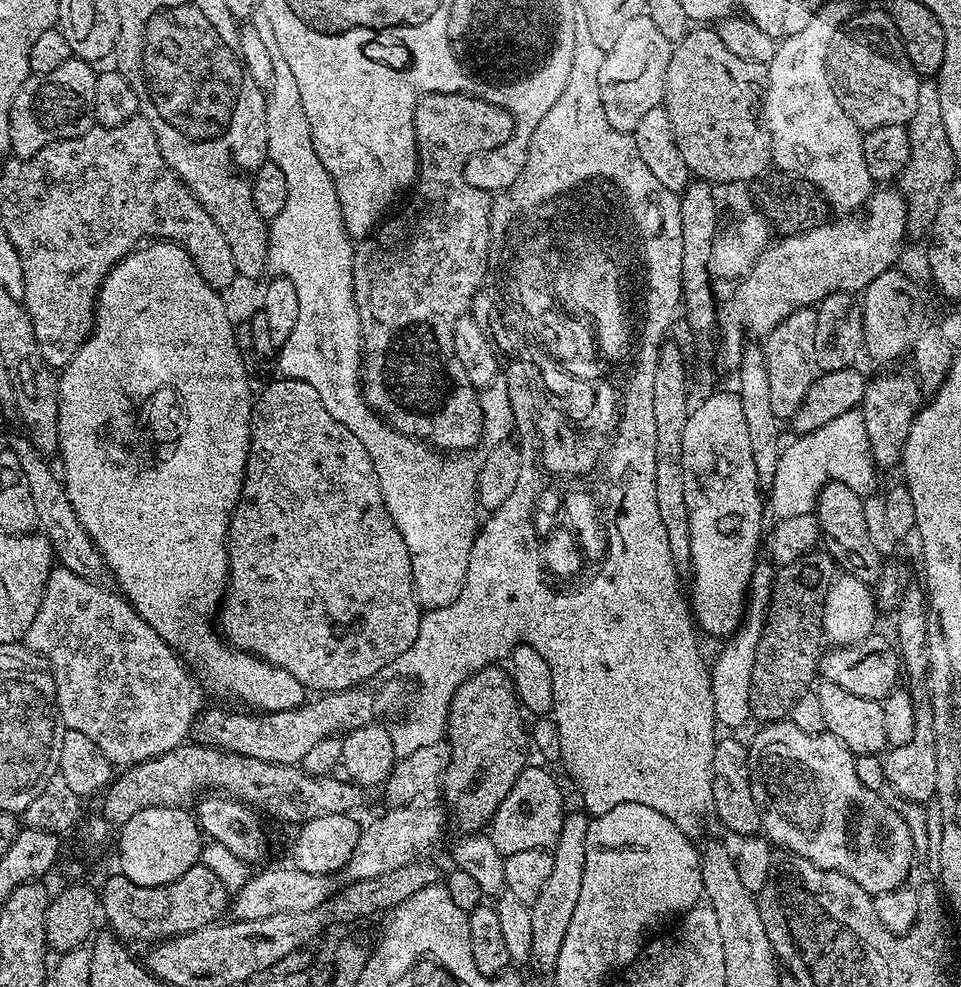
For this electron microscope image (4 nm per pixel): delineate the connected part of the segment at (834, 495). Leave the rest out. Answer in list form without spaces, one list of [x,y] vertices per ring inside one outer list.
[[[829,481],[817,498],[814,509],[815,520],[820,524],[823,547],[829,556],[845,573],[856,576],[864,584],[874,586],[880,580],[882,557],[870,538],[870,529],[866,526],[865,497],[850,490],[848,485],[838,481]]]

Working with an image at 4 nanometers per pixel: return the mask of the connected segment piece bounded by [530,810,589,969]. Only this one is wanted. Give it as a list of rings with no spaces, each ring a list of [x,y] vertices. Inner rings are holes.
[[[569,811],[562,822],[562,834],[551,849],[554,867],[550,870],[550,878],[546,878],[546,886],[542,886],[542,894],[534,898],[530,905],[530,926],[532,928],[532,960],[542,967],[551,969],[558,958],[558,950],[562,950],[562,938],[566,938],[566,930],[570,930],[570,918],[574,918],[574,906],[578,906],[578,894],[582,890],[582,874],[586,870],[586,834],[589,817],[583,811]]]

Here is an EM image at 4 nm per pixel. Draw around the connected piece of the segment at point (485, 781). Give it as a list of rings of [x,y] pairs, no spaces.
[[[500,666],[480,668],[467,676],[452,695],[448,711],[446,743],[450,750],[450,762],[446,766],[442,781],[442,793],[444,792],[442,804],[451,823],[456,823],[461,828],[459,831],[464,834],[479,833],[491,821],[502,798],[510,794],[510,786],[514,786],[514,778],[518,778],[518,774],[522,774],[522,770],[529,763],[530,732],[526,727],[526,720],[524,724],[525,713],[516,696],[511,675],[505,669],[503,672],[496,667]]]

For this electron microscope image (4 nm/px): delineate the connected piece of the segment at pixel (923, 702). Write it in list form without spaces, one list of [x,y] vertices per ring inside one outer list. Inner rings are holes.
[[[909,586],[904,590],[904,598],[898,605],[896,616],[896,640],[903,675],[916,689],[911,689],[912,709],[914,710],[914,734],[910,742],[897,744],[883,753],[884,769],[888,779],[887,787],[893,788],[906,800],[916,804],[927,805],[935,797],[938,786],[938,742],[934,730],[934,710],[932,709],[932,692],[927,688],[928,642],[930,639],[930,609],[923,587]]]

